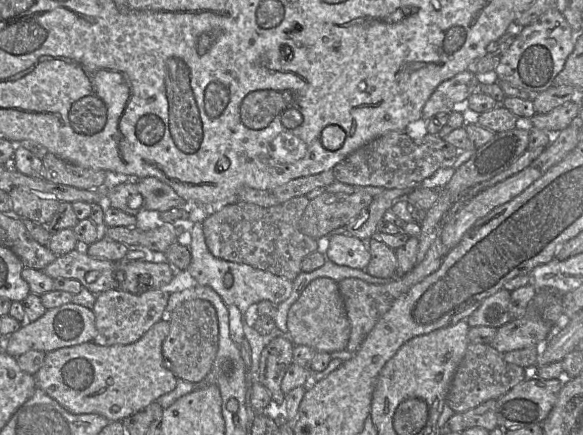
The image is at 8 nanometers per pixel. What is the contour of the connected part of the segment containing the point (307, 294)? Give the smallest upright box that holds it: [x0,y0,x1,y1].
[287,277,350,353]

